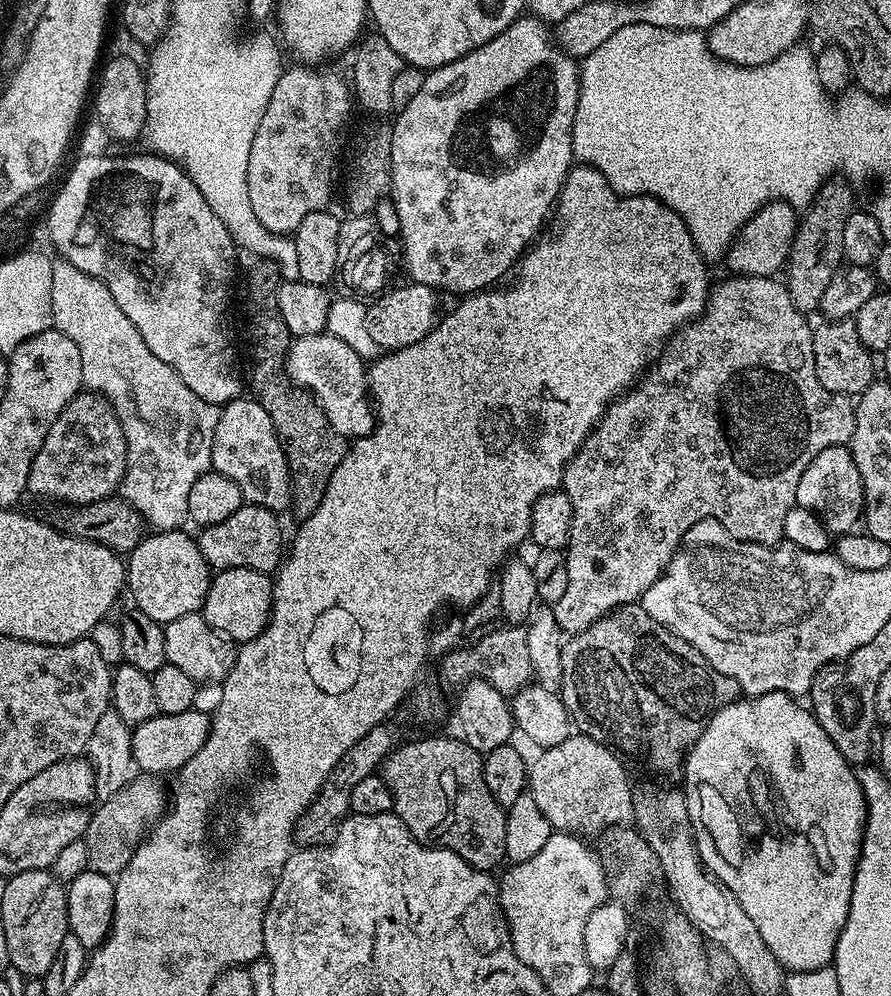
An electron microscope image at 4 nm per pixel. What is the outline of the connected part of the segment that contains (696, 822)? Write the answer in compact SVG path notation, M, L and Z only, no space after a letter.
M771 692L755 698L741 698L727 704L708 719L698 742L689 750L682 765L682 791L687 802L688 816L692 820L692 837L696 839L696 849L700 855L700 863L716 877L719 884L724 884L734 898L738 898L738 906L746 910L750 922L758 926L758 934L762 934L762 942L770 950L780 967L788 972L808 971L823 968L831 961L832 950L836 947L836 938L846 920L850 894L852 893L852 873L856 859L860 856L860 843L864 837L864 819L868 816L868 807L864 801L864 791L858 782L853 765L840 753L838 746L822 730L822 726L807 707L800 705L799 699L784 692Z

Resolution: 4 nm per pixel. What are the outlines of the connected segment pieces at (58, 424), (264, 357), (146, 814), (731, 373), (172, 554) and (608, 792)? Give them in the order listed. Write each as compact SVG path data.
M81 390L68 403L68 408L54 418L54 426L46 434L34 462L30 466L28 492L31 495L45 496L48 500L57 500L63 506L79 506L98 502L113 495L119 489L126 470L126 436L118 422L112 403L104 399L99 392Z
M264 304L252 316L248 324L248 340L252 343L252 380L250 376L250 392L257 402L270 414L270 422L274 422L274 430L278 434L278 442L286 454L286 462L292 479L292 503L290 512L296 518L314 514L318 510L318 502L322 502L322 494L328 485L330 474L342 462L346 451L344 436L330 426L322 406L312 393L300 388L288 377L286 361L288 346L294 337L286 330L286 322L275 306Z
M137 774L118 794L103 801L88 819L88 828L82 837L88 847L88 863L94 871L115 878L130 862L132 851L144 839L151 825L166 811L166 788L152 774Z
M742 276L731 277L720 285L713 287L708 294L708 304L703 313L690 324L684 325L671 340L665 343L658 359L649 367L647 373L640 377L638 383L627 389L624 395L617 396L604 417L596 423L584 444L574 454L574 458L564 468L564 483L562 490L570 498L570 506L574 506L574 518L570 522L570 538L564 552L566 558L566 594L558 598L554 606L558 626L564 634L575 634L586 630L594 622L598 622L615 608L627 604L635 604L658 578L664 575L668 563L676 556L680 546L664 546L664 522L658 522L654 498L662 498L664 492L714 492L714 502L730 504L728 512L716 520L724 521L730 518L730 534L734 538L745 540L751 544L766 544L775 546L784 540L786 514L797 507L795 495L802 474L810 466L822 450L827 447L851 445L854 426L856 425L856 406L849 397L826 390L822 382L818 382L818 374L814 366L814 342L812 341L813 325L808 325L809 317L794 306L794 298L790 298L790 290L783 279L776 276Z
M184 530L153 531L126 556L126 592L132 595L131 603L163 625L182 618L182 614L200 612L213 575L199 543L193 537L191 540Z
M574 732L560 744L543 748L537 754L529 763L526 788L555 831L589 838L611 827L629 827L635 821L635 793L623 759L612 749L584 733Z

